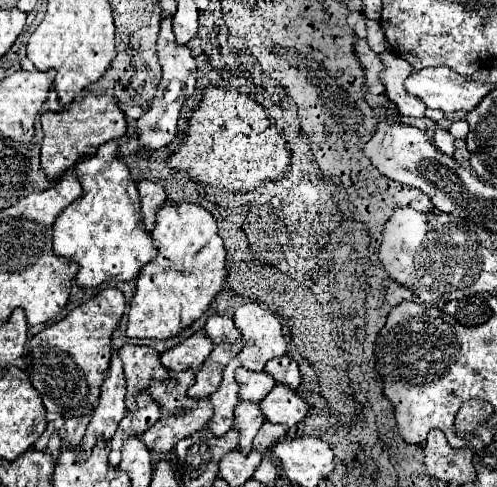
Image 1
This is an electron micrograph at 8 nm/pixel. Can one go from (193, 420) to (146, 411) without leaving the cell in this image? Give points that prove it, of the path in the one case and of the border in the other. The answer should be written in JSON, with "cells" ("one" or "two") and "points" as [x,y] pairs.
{"cells":"two","points":[[140,437],[149,428],[151,428],[151,426],[153,426],[155,422],[159,421],[159,418],[161,418],[162,411]]}

